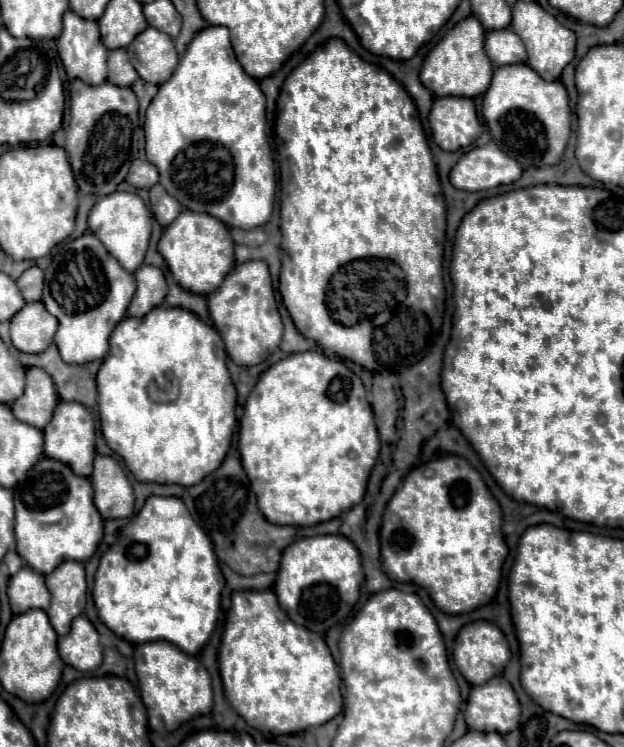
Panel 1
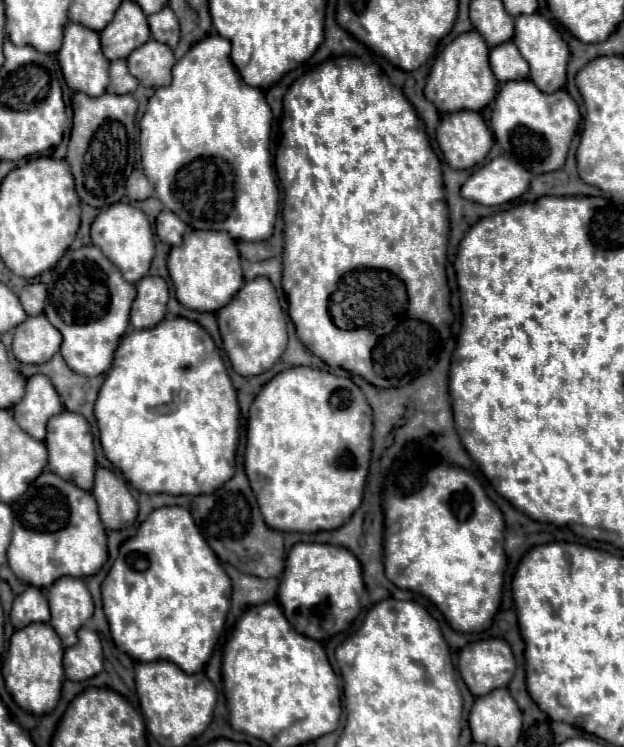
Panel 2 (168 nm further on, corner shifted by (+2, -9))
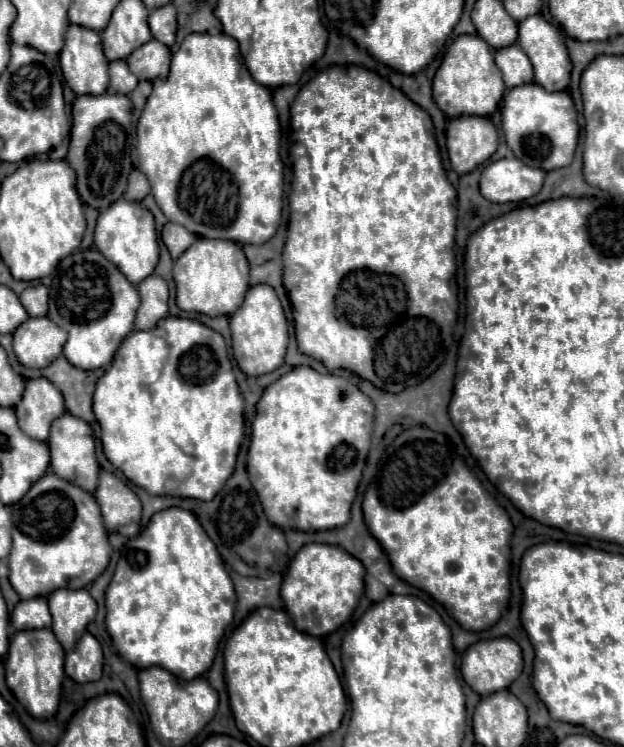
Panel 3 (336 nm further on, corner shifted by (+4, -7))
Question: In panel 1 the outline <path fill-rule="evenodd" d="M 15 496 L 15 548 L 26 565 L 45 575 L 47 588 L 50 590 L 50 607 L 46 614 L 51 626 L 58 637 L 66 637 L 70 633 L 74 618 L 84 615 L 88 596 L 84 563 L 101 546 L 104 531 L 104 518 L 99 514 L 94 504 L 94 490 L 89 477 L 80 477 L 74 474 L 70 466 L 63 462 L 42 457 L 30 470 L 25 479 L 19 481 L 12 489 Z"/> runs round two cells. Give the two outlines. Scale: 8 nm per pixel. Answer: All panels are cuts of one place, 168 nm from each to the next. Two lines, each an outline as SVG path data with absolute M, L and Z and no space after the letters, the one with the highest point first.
M42 457L25 479L12 489L15 496L15 548L26 565L47 575L60 563L85 563L101 546L104 518L94 504L94 490L89 477L74 474L63 462Z
M65 561L45 575L51 594L46 614L58 637L66 637L74 618L84 615L88 596L85 573L84 563Z

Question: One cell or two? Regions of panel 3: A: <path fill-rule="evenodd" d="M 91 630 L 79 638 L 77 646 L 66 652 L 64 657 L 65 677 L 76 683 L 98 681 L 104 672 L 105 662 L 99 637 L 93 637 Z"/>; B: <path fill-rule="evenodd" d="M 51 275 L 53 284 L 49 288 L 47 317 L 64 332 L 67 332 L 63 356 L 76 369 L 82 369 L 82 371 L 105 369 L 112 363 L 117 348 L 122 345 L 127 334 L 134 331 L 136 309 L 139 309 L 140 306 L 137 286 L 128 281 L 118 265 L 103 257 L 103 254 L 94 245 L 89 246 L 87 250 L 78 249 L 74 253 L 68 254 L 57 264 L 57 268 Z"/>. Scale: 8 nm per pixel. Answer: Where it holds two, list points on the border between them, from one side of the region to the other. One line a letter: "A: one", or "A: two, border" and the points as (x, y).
A: one
B: one

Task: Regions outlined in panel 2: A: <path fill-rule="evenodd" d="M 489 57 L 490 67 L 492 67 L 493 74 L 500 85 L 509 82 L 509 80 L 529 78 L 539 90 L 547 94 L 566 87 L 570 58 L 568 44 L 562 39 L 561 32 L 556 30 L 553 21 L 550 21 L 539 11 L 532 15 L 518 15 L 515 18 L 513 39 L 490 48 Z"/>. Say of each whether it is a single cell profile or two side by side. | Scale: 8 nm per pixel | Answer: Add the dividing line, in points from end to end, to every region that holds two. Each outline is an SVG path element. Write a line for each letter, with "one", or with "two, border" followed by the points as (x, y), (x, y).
A: two, border (512, 40), (528, 64), (528, 77)

